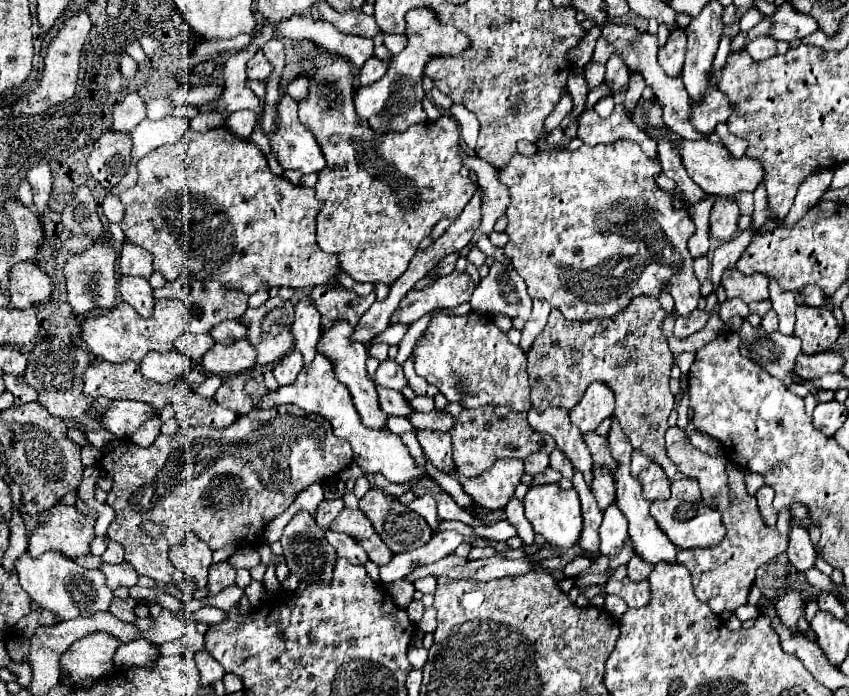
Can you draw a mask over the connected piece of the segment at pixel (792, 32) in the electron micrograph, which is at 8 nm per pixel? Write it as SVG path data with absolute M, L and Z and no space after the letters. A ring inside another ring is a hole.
M784 2L776 10L776 14L772 16L772 22L776 22L776 26L770 36L774 36L776 40L784 40L784 42L792 42L796 38L804 38L820 30L818 22L810 14L798 12L790 2Z

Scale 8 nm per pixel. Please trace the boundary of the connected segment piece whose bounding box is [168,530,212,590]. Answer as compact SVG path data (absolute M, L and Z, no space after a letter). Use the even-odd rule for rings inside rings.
M188 532L186 538L176 544L170 546L168 550L170 560L188 576L194 580L196 590L204 588L208 582L208 568L212 562L212 552L210 548L196 536L196 532Z

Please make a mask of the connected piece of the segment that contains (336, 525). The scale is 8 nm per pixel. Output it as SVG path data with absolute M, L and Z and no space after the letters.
M344 508L338 514L338 518L332 522L330 530L332 532L344 532L358 542L364 542L374 534L372 524L368 522L368 518L364 514L360 510L348 510L348 508Z

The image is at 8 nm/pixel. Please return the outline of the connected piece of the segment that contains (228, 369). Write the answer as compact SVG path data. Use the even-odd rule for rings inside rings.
M246 338L234 342L232 346L214 344L214 348L208 350L208 354L204 356L202 364L204 370L210 374L234 376L256 366L256 350Z

